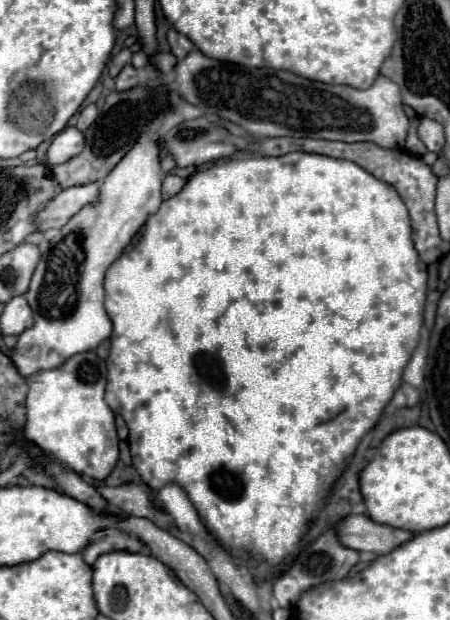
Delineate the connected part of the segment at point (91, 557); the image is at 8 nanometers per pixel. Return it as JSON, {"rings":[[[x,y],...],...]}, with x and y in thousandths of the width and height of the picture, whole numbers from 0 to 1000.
{"rings":[[[220,852],[211,861],[198,868],[193,881],[180,887],[184,903],[202,913],[224,894],[256,890],[256,887],[282,887],[282,890],[318,890],[331,894],[322,877],[304,871],[300,865],[264,855],[264,852]]]}

